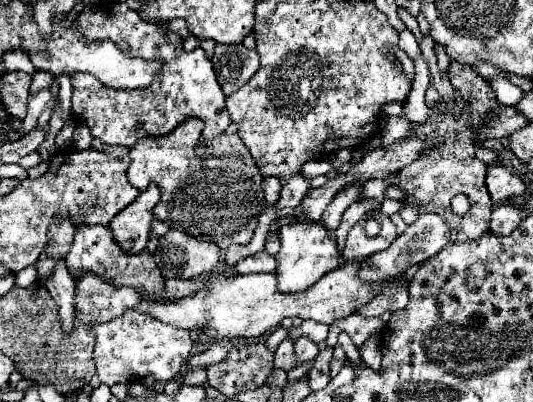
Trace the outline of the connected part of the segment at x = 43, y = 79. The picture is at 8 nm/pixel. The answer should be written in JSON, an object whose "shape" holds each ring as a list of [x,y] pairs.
{"shape":[[[37,72],[37,74],[33,76],[33,82],[31,82],[29,92],[31,92],[31,94],[35,94],[37,90],[41,90],[41,88],[45,88],[45,86],[51,86],[51,84],[53,84],[53,80],[55,80],[55,76],[53,76],[53,74]]]}

